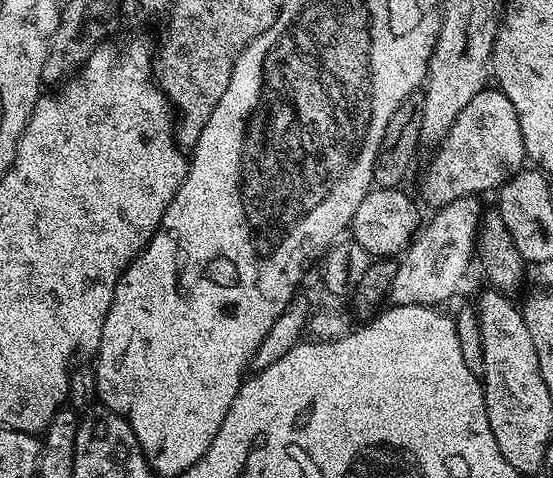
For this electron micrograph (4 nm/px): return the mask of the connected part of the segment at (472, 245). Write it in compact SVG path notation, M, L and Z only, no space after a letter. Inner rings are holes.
M476 196L444 202L441 209L416 232L414 239L396 262L391 283L409 283L409 293L416 299L447 297L462 283L476 252L477 227L483 214Z

